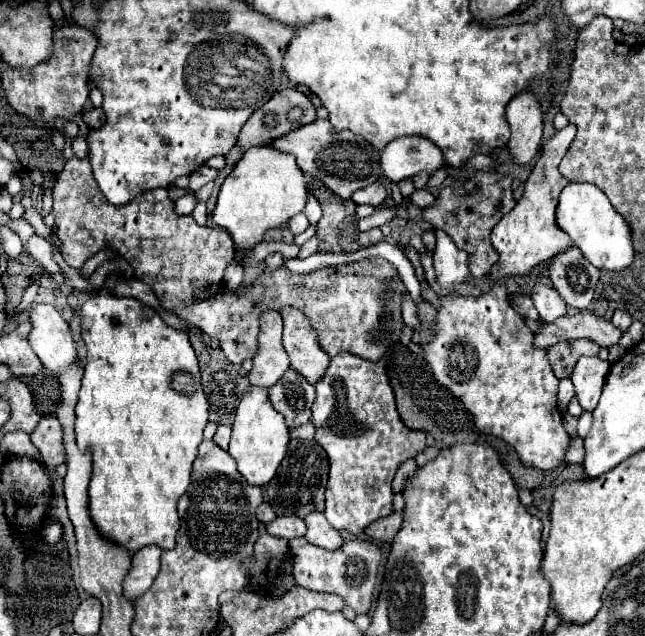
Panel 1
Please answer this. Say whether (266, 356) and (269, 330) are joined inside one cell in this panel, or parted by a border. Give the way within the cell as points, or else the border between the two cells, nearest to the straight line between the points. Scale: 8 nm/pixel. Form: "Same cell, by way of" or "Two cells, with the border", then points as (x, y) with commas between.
Same cell, by way of (268, 343)

